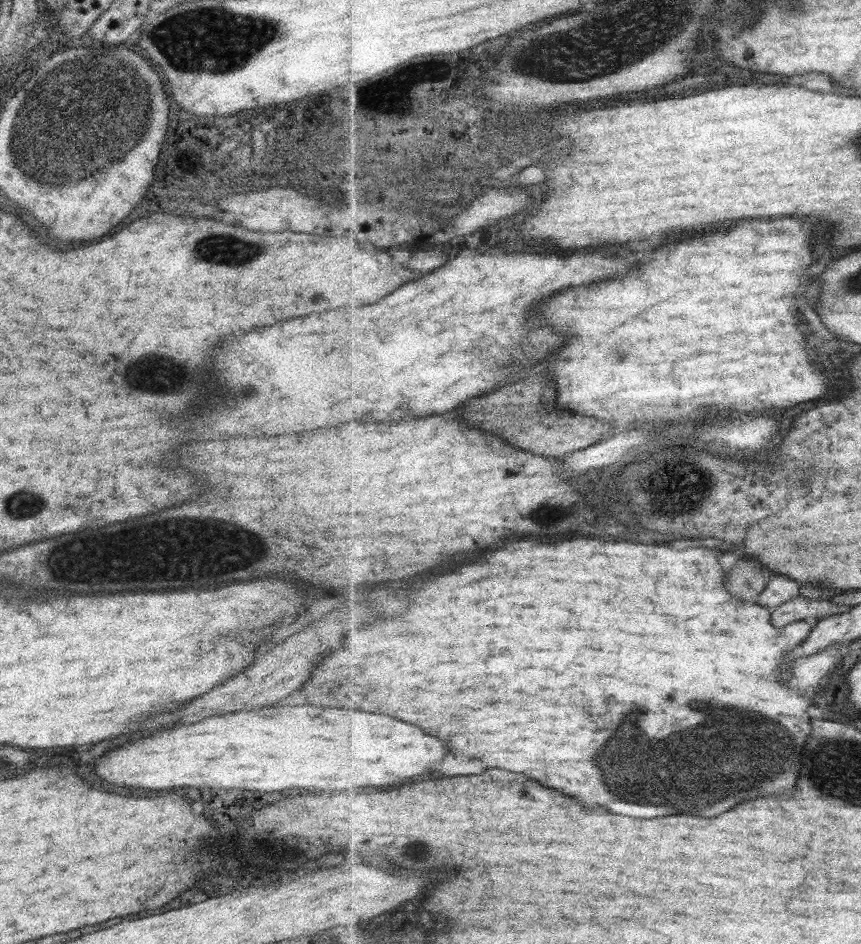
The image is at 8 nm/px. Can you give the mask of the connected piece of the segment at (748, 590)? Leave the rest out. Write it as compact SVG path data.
M745 556L731 568L727 586L731 586L731 594L739 594L739 598L751 600L753 596L757 596L765 590L765 586L767 586L765 574L767 572L769 570L765 566L761 566L761 564L757 566L757 560L753 556Z

